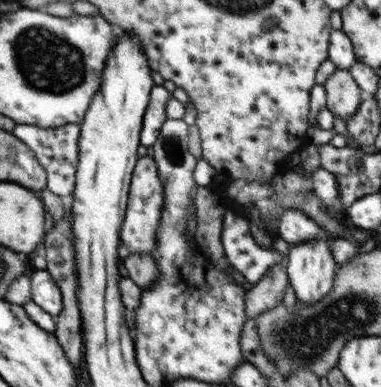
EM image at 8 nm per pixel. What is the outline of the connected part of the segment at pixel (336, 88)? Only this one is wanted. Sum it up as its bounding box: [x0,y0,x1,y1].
[323,69,365,120]

